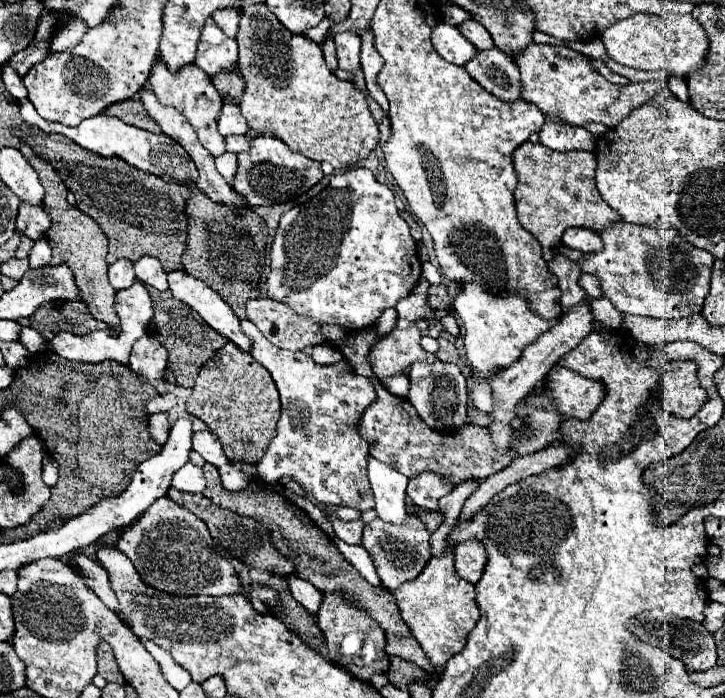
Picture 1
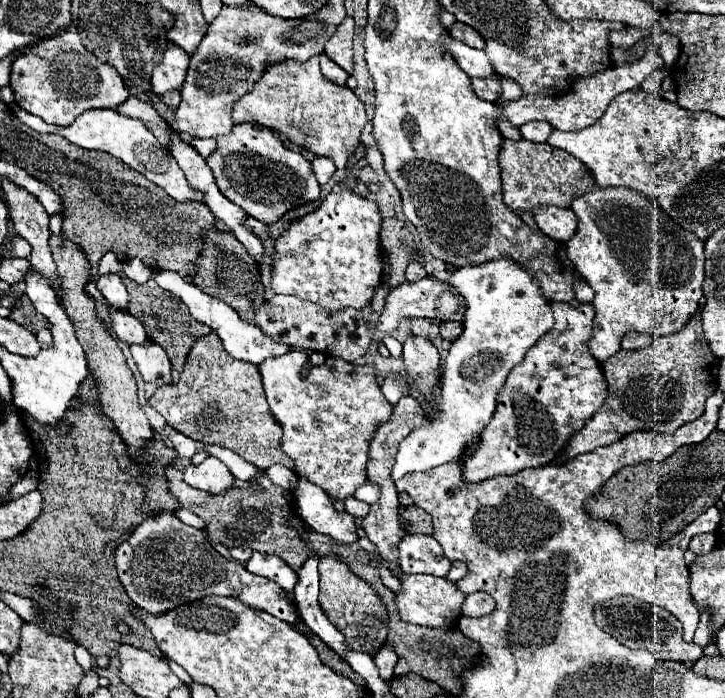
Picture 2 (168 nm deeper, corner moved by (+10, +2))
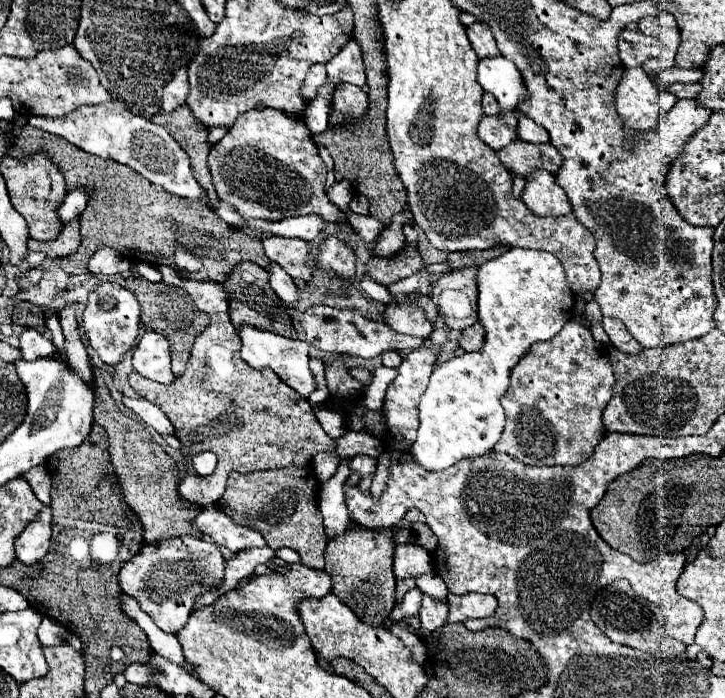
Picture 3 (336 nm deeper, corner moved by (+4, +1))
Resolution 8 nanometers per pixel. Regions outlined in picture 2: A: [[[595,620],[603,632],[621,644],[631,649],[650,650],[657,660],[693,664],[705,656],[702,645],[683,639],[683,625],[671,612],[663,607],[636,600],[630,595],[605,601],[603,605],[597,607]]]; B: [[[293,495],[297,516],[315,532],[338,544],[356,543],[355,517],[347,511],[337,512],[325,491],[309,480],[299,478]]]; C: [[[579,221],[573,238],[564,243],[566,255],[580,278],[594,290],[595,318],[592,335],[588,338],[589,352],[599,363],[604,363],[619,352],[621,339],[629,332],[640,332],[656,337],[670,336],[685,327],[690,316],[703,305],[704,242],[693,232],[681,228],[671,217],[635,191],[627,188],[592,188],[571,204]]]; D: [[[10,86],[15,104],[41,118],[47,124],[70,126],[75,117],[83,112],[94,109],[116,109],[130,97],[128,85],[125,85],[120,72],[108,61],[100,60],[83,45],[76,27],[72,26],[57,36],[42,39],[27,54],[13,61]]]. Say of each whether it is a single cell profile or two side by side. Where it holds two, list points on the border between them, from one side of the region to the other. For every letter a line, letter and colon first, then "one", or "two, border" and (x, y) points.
A: one
B: one
C: one
D: one

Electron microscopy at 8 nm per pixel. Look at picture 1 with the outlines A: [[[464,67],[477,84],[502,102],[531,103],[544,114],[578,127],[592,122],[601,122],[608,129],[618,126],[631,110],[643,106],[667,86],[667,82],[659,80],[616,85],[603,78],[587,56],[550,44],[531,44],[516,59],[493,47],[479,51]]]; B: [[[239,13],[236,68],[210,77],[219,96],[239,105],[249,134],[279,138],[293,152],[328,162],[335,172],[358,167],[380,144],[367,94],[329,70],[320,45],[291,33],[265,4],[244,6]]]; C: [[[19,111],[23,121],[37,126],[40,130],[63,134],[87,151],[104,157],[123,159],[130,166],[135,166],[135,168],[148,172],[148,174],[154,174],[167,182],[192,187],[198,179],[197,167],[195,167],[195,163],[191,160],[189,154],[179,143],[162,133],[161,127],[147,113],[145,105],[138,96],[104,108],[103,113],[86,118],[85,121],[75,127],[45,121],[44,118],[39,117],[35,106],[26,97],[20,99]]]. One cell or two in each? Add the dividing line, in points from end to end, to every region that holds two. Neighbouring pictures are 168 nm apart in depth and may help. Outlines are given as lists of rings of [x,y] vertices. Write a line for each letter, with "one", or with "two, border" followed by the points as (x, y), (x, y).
A: two, border (514, 59), (518, 68), (522, 100)
B: two, border (236, 67), (245, 85), (239, 105)
C: two, border (101, 113), (115, 115), (132, 125), (137, 125), (155, 133), (162, 133)

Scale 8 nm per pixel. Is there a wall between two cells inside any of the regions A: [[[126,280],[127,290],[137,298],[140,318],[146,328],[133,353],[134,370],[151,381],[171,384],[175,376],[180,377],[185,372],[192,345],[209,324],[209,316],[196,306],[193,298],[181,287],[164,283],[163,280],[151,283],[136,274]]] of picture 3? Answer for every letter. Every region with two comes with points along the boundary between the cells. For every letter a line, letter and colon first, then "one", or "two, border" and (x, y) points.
A: two, border (146, 329), (149, 328), (160, 332), (168, 342), (171, 370), (175, 375)

